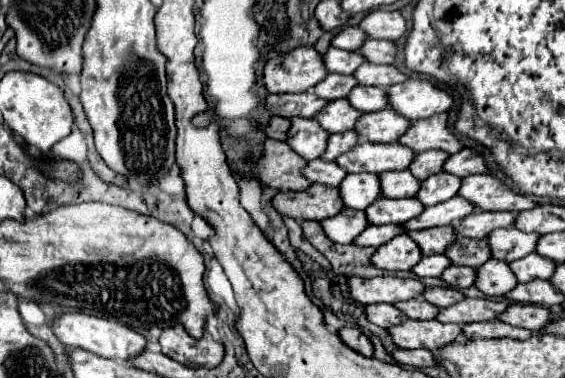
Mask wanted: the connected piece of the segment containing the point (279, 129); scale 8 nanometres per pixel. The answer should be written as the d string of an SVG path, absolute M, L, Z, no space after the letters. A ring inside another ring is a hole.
M272 116L272 118L270 118L270 122L268 122L268 126L264 128L266 138L284 140L284 138L286 138L286 132L288 132L288 124L290 124L290 120L280 118L280 116Z

